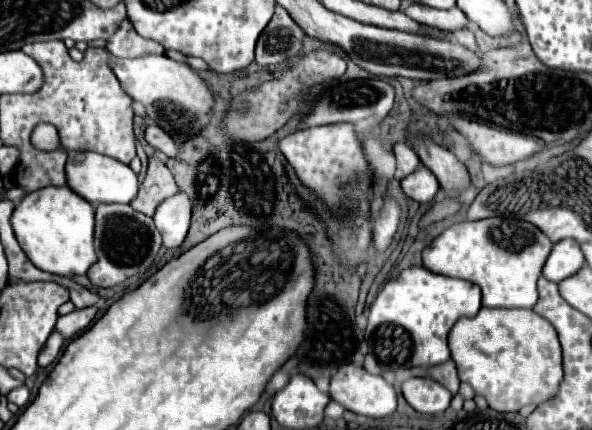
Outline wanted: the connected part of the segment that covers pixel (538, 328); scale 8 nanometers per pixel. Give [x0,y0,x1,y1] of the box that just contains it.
[449,308,563,412]

